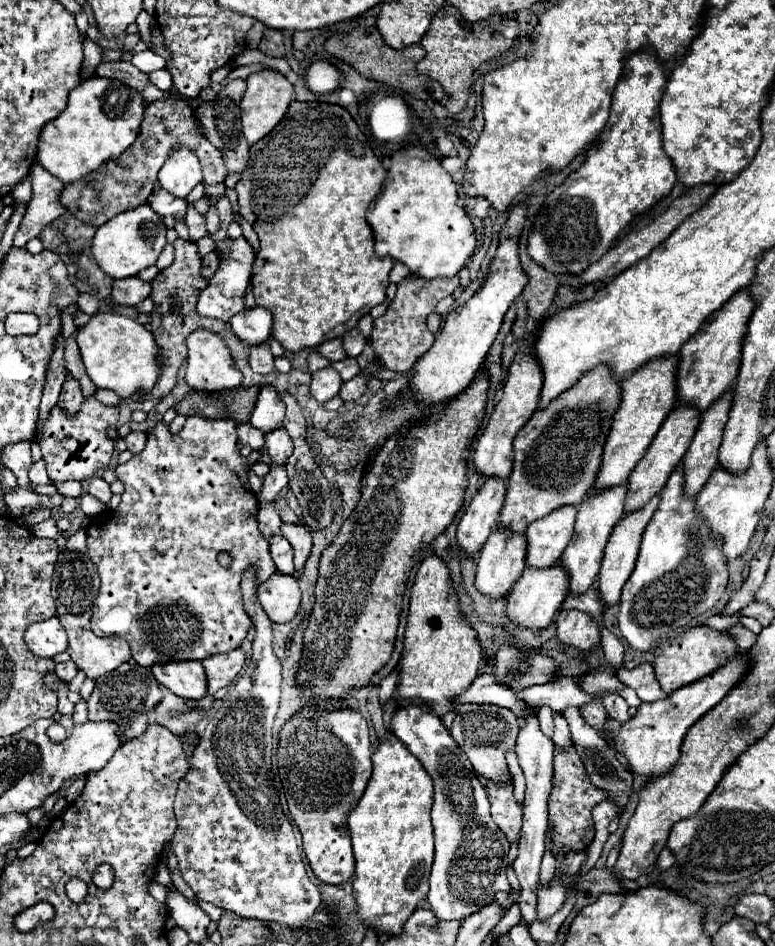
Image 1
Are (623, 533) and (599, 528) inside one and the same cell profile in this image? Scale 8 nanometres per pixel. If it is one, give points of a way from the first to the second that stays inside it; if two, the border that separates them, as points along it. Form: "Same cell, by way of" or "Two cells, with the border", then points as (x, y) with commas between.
Two cells, with the border (594, 587), (606, 544), (612, 535), (614, 526), (624, 516)

